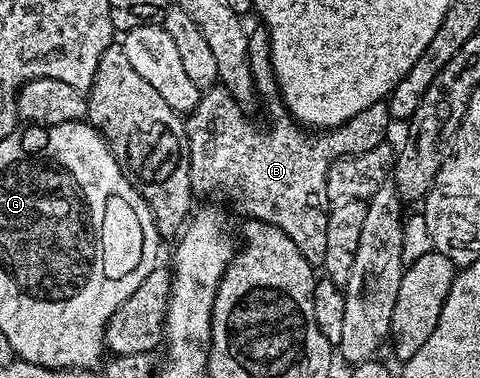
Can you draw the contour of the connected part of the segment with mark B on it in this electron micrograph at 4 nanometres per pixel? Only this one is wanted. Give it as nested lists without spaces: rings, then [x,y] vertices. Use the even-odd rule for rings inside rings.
[[[258,26],[250,31],[249,53],[251,65],[258,93],[264,97],[269,96],[269,114],[273,118],[269,128],[269,138],[260,134],[251,123],[248,122],[246,111],[233,99],[226,86],[212,86],[210,90],[202,93],[199,104],[184,119],[185,135],[189,138],[189,165],[187,167],[187,185],[193,190],[194,195],[201,200],[209,200],[212,194],[218,194],[221,198],[229,197],[241,214],[249,214],[253,206],[249,198],[255,201],[269,202],[265,206],[263,220],[275,228],[279,228],[303,252],[303,260],[307,260],[314,268],[324,267],[327,256],[327,220],[331,209],[329,196],[329,169],[342,156],[356,156],[375,148],[386,141],[385,133],[389,130],[391,119],[388,105],[384,101],[376,102],[368,106],[363,112],[356,114],[351,120],[347,120],[342,126],[335,126],[322,132],[310,132],[301,126],[300,122],[286,106],[282,96],[281,86],[274,74],[274,66],[270,58],[270,36],[268,30]]]

